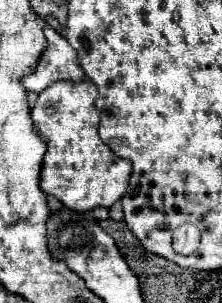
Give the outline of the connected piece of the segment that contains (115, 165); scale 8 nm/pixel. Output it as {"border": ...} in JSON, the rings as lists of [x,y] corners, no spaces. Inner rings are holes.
{"border":[[[86,78],[80,82],[60,80],[40,92],[32,108],[34,130],[48,146],[42,162],[40,188],[78,212],[88,212],[96,206],[110,208],[124,196],[132,174],[132,164],[118,158],[98,136],[96,98],[98,90],[94,82]]]}

